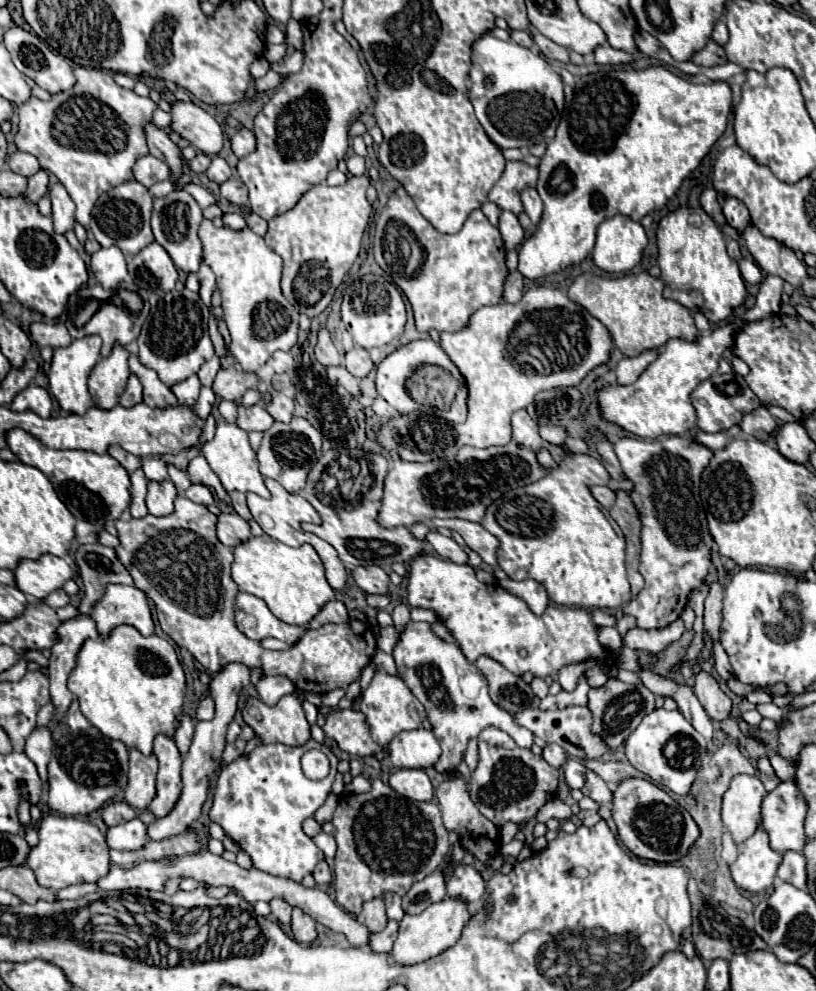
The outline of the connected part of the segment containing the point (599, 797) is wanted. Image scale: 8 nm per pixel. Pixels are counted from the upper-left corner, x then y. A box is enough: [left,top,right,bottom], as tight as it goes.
[582,770,612,804]

